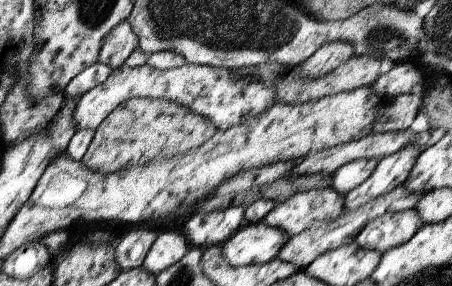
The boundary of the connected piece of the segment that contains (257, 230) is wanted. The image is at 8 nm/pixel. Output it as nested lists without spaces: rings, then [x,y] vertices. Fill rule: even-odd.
[[[261,222],[245,223],[222,244],[222,254],[233,267],[265,264],[275,260],[289,240],[289,232],[281,228],[271,228]]]

